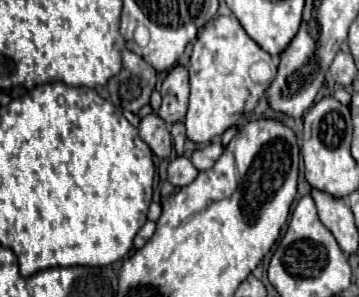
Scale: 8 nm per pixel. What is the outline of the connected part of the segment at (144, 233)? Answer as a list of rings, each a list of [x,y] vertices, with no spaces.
[[[147,221],[147,223],[139,229],[139,233],[137,233],[137,237],[135,237],[135,249],[143,247],[143,245],[151,239],[153,233],[155,233],[155,223],[153,223],[153,221]]]

